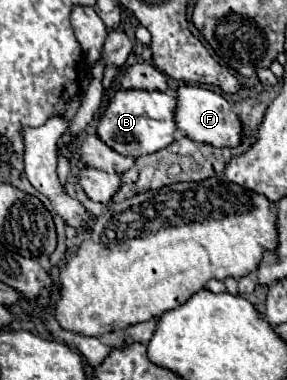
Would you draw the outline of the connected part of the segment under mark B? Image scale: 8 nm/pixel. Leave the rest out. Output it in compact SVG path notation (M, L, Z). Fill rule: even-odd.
M120 89L98 125L98 137L102 137L102 141L106 141L106 145L110 145L112 149L118 149L118 153L126 153L130 157L154 153L174 141L176 131L174 113L176 97L170 93Z

